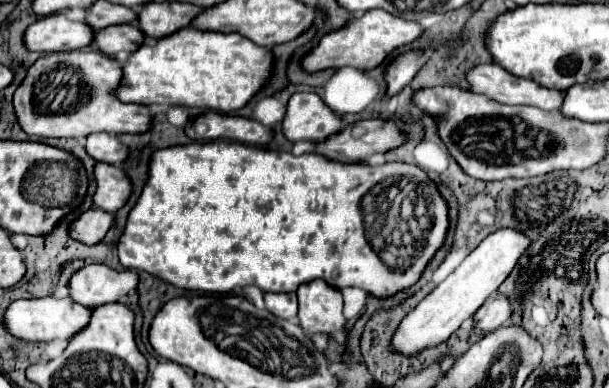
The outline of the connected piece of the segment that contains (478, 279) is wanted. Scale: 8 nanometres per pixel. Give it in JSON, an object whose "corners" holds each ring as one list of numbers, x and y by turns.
{"corners":[[497,229,495,233,487,235,477,249,401,321,393,337,393,349,401,351,403,355,415,355,419,349,443,343,485,303,491,293,497,291,497,287,517,265,517,259,527,253,531,243,533,241,517,229]]}

